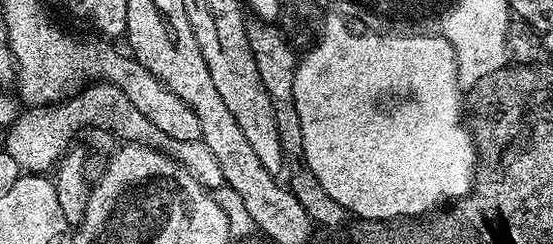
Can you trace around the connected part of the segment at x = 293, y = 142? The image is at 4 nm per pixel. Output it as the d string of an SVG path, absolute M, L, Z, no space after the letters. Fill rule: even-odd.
M252 18L247 24L247 36L249 49L253 49L253 61L257 61L257 74L261 77L261 85L265 85L265 93L269 93L269 101L273 105L273 121L277 137L281 137L285 175L288 178L286 186L293 193L293 197L297 197L297 202L305 208L305 213L309 213L316 228L342 228L348 222L349 213L340 203L333 201L333 197L329 197L325 185L317 181L313 169L309 169L307 160L303 157L301 117L297 117L297 101L293 97L293 81L297 77L300 56L274 22Z

